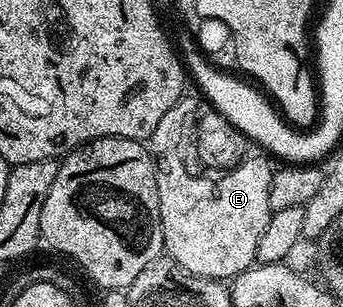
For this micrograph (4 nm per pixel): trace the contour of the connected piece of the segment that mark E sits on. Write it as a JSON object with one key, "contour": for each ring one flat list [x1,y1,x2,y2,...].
{"contour":[[252,157,242,171,217,183,189,178,185,169,157,175,164,254,199,277,222,281,254,266,259,237,263,237,271,214,269,190,275,167,265,159]]}

